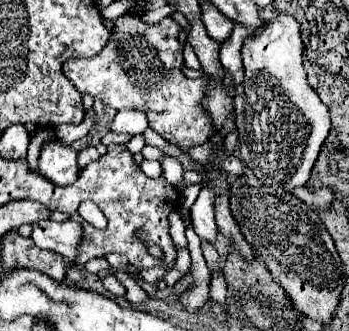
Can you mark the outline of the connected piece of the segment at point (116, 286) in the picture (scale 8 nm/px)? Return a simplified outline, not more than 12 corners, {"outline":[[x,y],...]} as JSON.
{"outline":[[113,274],[103,278],[105,290],[125,296],[123,284]]}

